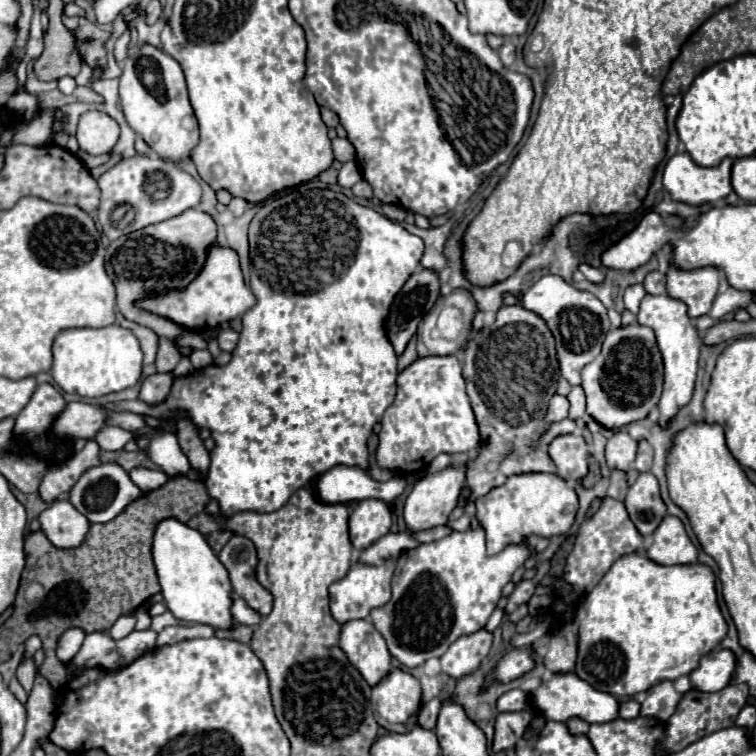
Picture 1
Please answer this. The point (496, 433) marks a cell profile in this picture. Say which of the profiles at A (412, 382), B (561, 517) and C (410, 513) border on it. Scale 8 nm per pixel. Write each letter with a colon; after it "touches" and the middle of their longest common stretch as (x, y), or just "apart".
A: touches (472, 408)
B: touches (509, 477)
C: touches (465, 473)

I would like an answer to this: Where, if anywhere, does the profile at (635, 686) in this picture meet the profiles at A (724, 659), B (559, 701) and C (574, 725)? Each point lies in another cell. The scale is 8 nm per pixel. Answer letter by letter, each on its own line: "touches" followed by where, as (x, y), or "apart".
A: touches (700, 658)
B: touches (595, 687)
C: apart

